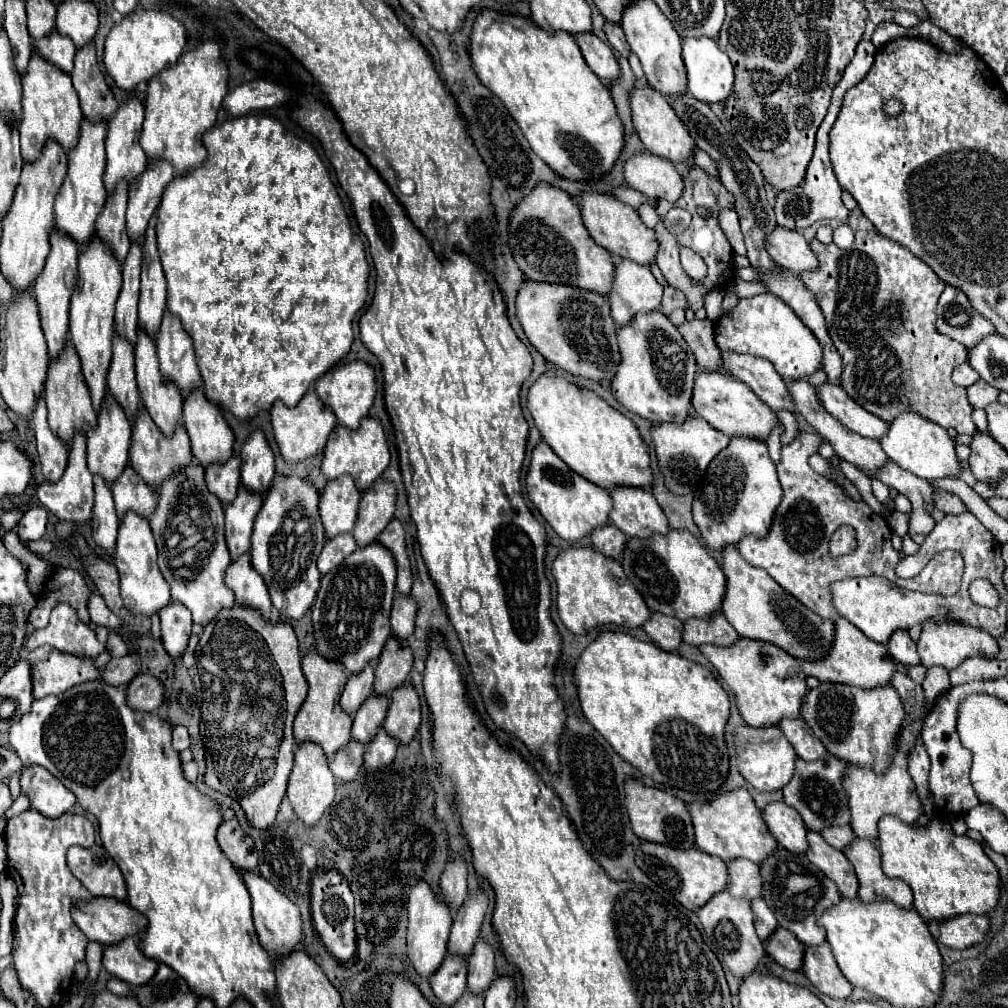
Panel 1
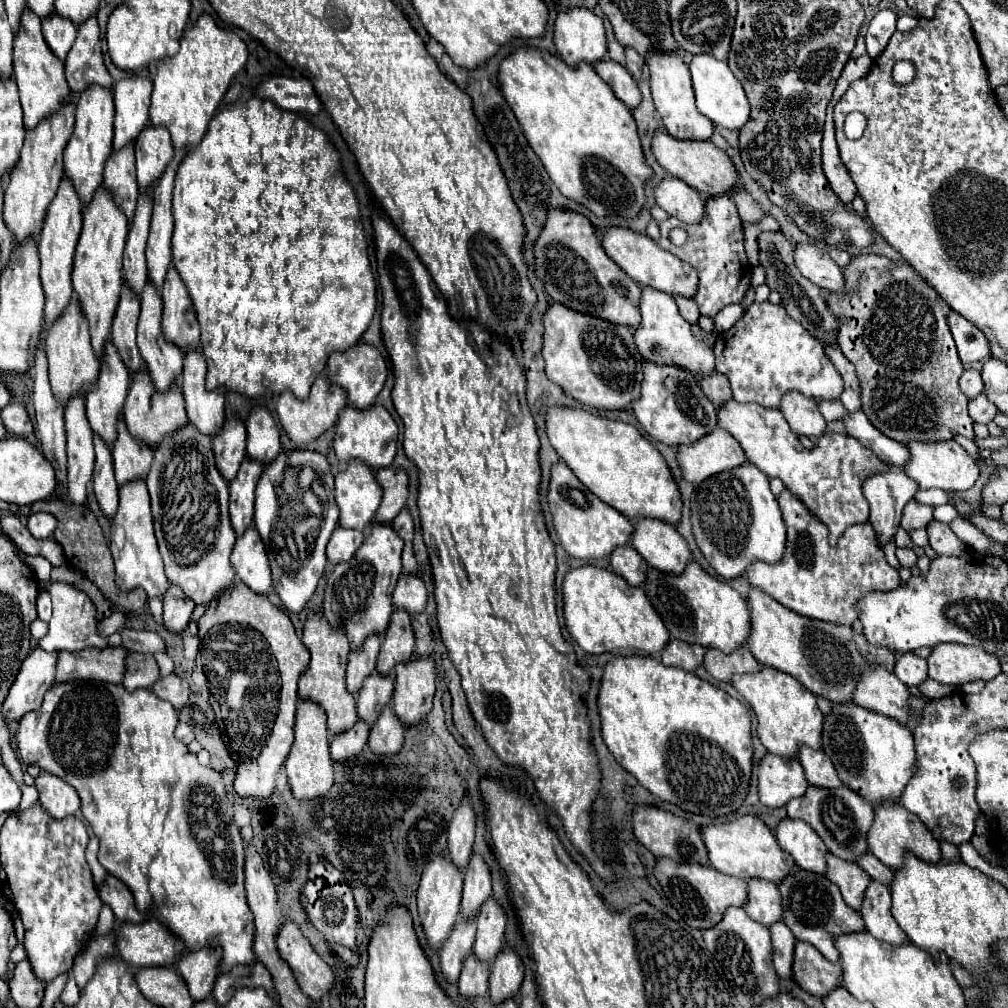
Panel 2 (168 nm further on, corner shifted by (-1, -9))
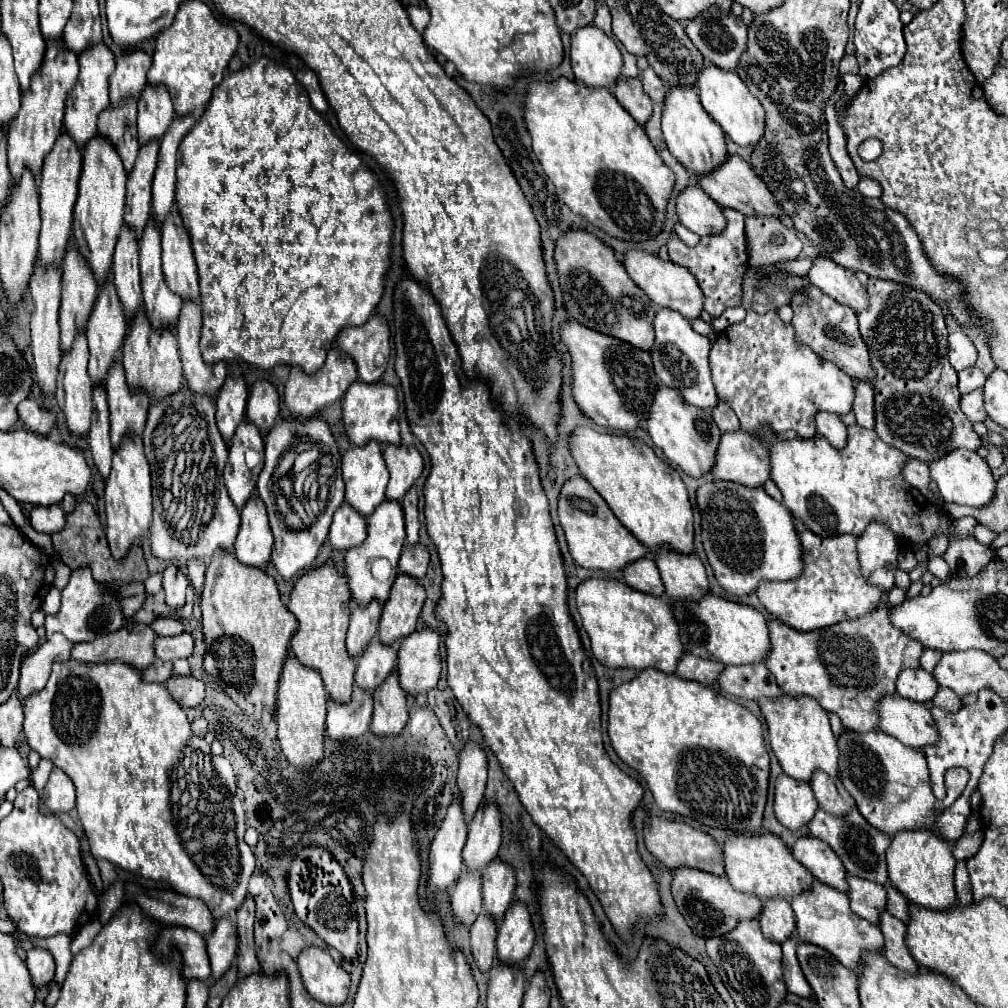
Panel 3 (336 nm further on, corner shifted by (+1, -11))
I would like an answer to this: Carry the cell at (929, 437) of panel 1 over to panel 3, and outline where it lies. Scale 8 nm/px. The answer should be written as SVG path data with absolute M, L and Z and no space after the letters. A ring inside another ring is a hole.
M956 449L948 453L946 457L930 463L930 477L938 485L938 491L944 501L958 503L958 505L970 505L970 507L982 507L988 505L996 491L996 479L986 463L976 451L968 449Z

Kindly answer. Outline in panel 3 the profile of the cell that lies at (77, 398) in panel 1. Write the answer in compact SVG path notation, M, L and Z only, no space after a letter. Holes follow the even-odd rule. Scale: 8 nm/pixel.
M68 245L68 253L62 261L62 303L60 303L60 331L62 349L70 349L78 329L88 321L90 309L96 299L96 281L84 265L84 257Z

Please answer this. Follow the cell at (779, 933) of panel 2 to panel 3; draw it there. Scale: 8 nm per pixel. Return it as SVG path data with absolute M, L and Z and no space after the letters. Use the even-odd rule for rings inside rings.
M796 937L788 939L784 945L782 945L782 953L784 953L784 959L782 959L782 969L784 969L784 981L786 981L786 987L790 993L798 995L798 997L804 997L804 999L810 999L814 993L812 993L812 987L806 983L806 977L798 965L798 959L796 959Z

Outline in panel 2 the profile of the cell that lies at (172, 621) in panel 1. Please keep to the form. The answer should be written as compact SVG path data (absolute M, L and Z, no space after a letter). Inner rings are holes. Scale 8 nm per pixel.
M170 585L164 595L164 627L172 635L182 635L190 623L194 603L182 593L182 589Z

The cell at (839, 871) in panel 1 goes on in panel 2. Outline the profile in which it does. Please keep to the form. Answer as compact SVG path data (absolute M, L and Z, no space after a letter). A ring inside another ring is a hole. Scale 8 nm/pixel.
M826 853L826 865L828 865L828 869L826 869L824 875L838 885L844 901L854 911L860 911L864 891L866 891L866 887L870 883L870 875L866 871L862 871L856 863L838 859L832 853Z

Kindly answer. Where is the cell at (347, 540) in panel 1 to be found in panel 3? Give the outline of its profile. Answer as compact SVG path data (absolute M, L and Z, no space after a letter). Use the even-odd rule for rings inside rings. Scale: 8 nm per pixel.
M342 503L334 513L328 537L336 549L356 547L366 537L366 519L360 517L360 513L356 513L356 509L352 509L348 503Z

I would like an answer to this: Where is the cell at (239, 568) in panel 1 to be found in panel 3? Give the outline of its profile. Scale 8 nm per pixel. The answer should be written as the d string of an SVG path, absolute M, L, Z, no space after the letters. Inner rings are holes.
M254 491L252 497L242 507L242 523L234 551L242 563L264 569L270 559L270 549L272 549L272 531L268 525L268 513L258 493Z

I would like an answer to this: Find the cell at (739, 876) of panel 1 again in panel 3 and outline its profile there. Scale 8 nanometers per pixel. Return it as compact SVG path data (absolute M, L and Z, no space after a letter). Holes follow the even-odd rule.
M772 899L764 905L762 915L758 917L762 933L766 939L774 943L784 943L788 937L796 933L796 919L792 913L792 907L784 899Z

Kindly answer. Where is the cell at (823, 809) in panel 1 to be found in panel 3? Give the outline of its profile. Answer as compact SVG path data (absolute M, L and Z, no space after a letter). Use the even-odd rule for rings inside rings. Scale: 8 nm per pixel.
M818 809L814 819L810 821L808 829L812 831L814 837L822 839L824 843L828 843L834 853L840 857L840 861L844 863L846 871L850 875L862 877L862 879L870 879L876 883L886 883L888 881L888 873L886 873L886 849L890 847L890 837L880 833L878 829L874 829L862 815L858 809L854 809L850 815L844 817L832 817L826 811Z

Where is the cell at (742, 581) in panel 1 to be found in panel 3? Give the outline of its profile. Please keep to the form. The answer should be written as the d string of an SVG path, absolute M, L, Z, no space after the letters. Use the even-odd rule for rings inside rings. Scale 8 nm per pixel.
M880 605L868 615L862 615L852 621L842 621L838 625L820 629L820 631L800 633L776 619L768 623L768 629L770 629L772 651L764 661L764 665L772 671L780 689L792 697L802 697L802 695L814 697L824 711L836 713L842 725L856 733L878 729L880 699L896 693L896 677L904 667L920 667L920 655L924 651L920 641L912 641L910 637L904 637L904 633L900 633L900 629L896 629L888 621L888 605Z

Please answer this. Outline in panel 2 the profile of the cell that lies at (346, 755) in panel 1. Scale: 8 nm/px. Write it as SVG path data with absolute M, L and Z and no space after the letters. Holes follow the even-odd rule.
M358 721L350 731L334 735L330 741L330 755L334 763L342 763L354 755L358 755L368 739L368 725Z

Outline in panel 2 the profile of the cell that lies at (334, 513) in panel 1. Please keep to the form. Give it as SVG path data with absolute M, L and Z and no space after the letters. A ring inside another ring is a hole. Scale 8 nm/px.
M350 461L336 475L336 505L338 505L338 511L340 511L340 521L338 521L340 527L362 531L372 521L374 513L378 511L380 499L382 499L382 489L376 483L374 471L368 469L364 463Z

